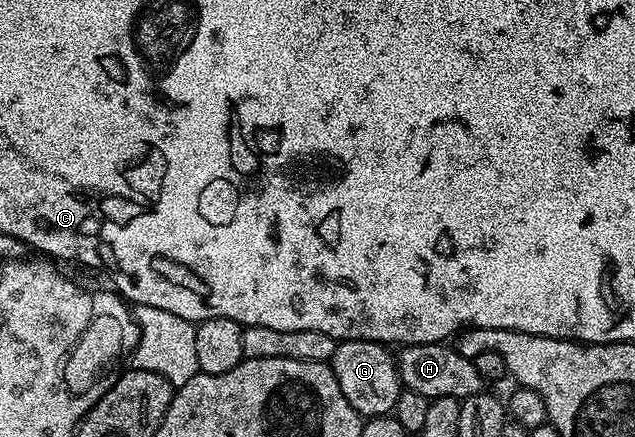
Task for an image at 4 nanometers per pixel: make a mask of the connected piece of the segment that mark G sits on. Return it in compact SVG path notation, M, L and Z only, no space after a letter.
M342 339L335 349L331 366L335 381L339 381L339 389L343 389L343 397L347 397L347 401L356 409L358 415L376 417L388 415L394 410L403 388L394 352L386 344Z

